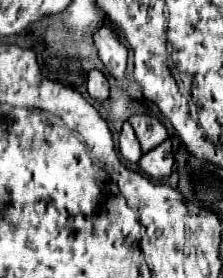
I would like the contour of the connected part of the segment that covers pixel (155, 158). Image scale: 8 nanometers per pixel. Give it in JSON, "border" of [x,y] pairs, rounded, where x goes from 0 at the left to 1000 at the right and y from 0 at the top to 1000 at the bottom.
{"border":[[[749,496],[686,540],[650,547],[623,576],[623,597],[650,626],[677,640],[749,640],[776,612],[776,540],[767,540],[767,504]]]}

